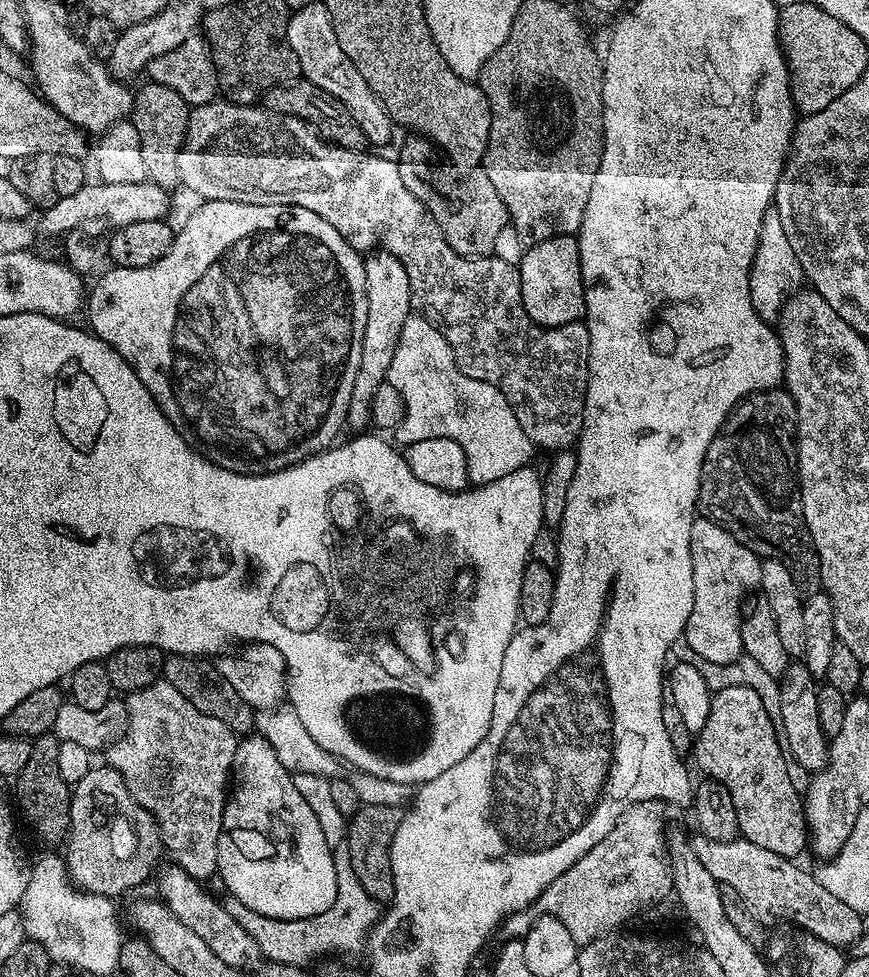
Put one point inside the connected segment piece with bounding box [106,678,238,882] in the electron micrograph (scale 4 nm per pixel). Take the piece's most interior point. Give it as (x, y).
(177, 762)

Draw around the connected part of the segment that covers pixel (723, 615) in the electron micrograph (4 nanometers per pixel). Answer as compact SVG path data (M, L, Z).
M697 518L690 526L690 558L694 570L694 610L690 610L683 638L703 663L729 664L744 655L744 601L759 589L761 557L720 524Z

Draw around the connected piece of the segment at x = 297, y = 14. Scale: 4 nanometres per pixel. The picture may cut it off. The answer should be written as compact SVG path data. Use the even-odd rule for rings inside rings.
M310 2L306 6L295 9L289 15L288 41L290 50L294 50L300 63L300 76L321 88L326 94L333 96L354 118L354 122L358 122L369 145L391 142L394 125L388 117L388 109L374 94L374 90L370 90L366 78L358 74L354 62L346 58L346 50L338 46L338 34L334 34L332 19L324 3Z

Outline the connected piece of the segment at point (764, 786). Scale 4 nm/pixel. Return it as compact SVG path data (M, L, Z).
M731 686L713 695L710 718L706 718L706 726L702 726L694 740L695 756L705 777L717 780L730 790L743 839L789 858L799 857L799 852L809 847L801 789L796 789L788 773L790 760L778 729L772 725L762 698L754 690Z

